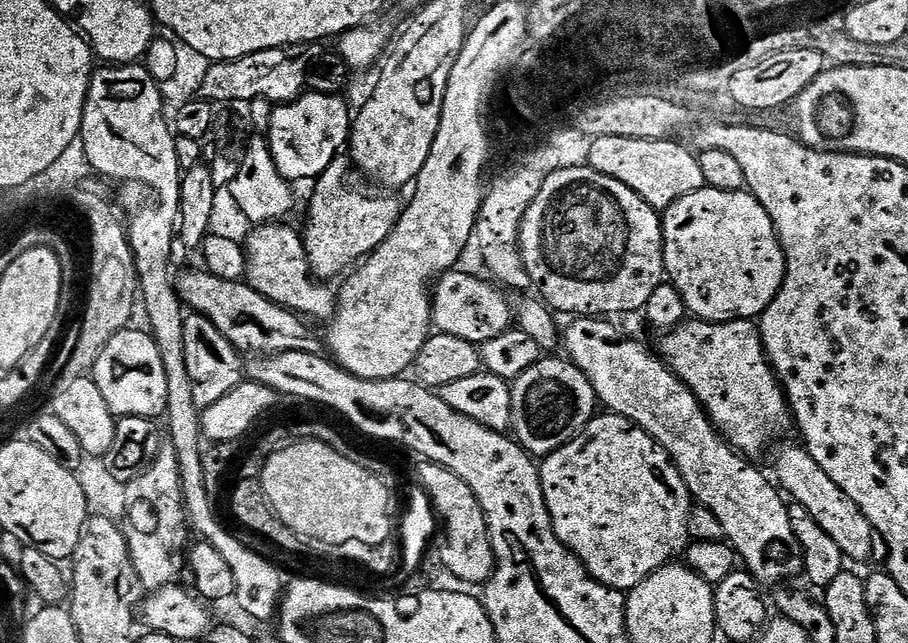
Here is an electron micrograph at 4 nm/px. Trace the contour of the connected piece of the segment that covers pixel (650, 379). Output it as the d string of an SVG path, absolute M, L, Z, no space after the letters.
M576 318L571 321L573 324L568 329L563 329L562 332L562 348L565 348L567 359L571 360L576 365L578 370L582 370L582 374L586 374L586 378L590 382L590 386L596 392L596 399L601 405L604 404L609 413L626 417L631 424L636 424L641 428L648 436L653 436L656 439L657 444L664 449L664 453L672 459L672 465L680 471L680 477L686 482L688 487L689 497L699 507L708 508L714 514L714 518L718 518L718 522L722 522L722 530L724 531L724 540L734 549L737 557L741 561L746 563L747 571L751 572L756 577L757 581L764 582L764 580L772 580L771 582L783 582L789 578L799 577L802 572L802 557L798 551L798 545L796 543L796 536L794 533L794 522L792 518L788 518L788 508L784 505L785 497L778 491L777 485L770 482L755 468L755 463L749 462L743 455L737 453L735 448L729 446L727 440L720 435L712 426L712 421L709 420L708 415L704 413L704 408L698 402L698 398L694 398L694 394L675 374L668 369L667 364L664 363L653 351L647 352L642 345L636 340L627 340L626 337L620 336L620 332L615 328L615 323L609 322L604 318Z

